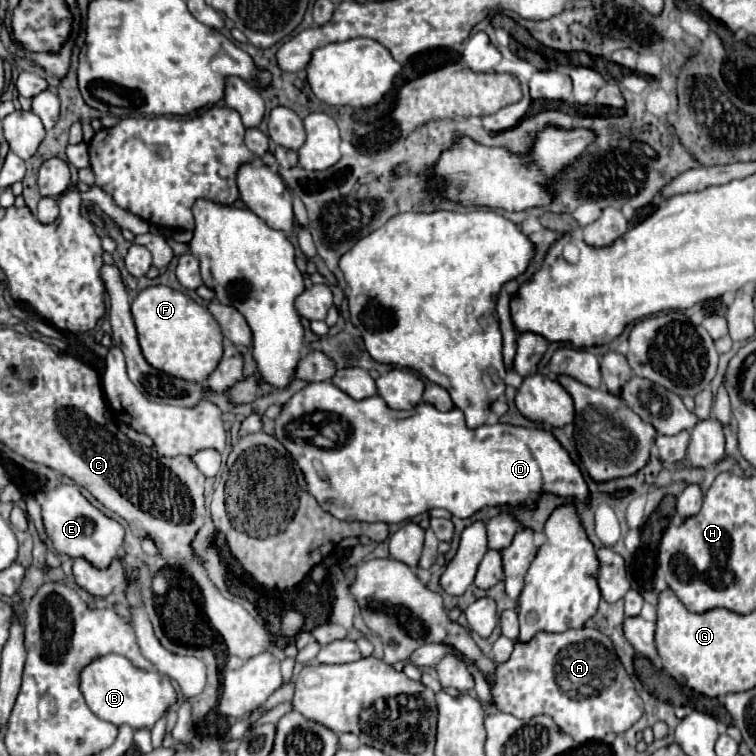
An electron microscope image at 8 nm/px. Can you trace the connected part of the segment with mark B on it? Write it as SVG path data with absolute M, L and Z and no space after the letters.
M108 654L94 660L82 670L80 678L82 678L80 688L86 698L86 704L96 716L116 726L128 724L132 730L140 728L152 730L154 724L166 714L166 710L178 702L178 694L170 678L158 674L156 670L144 672L118 654Z

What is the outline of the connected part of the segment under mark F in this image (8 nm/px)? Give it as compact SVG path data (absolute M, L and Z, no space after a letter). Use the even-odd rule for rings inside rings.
M150 286L132 302L132 318L138 330L142 354L150 366L170 376L204 382L222 358L222 332L214 316L186 294L168 286Z

